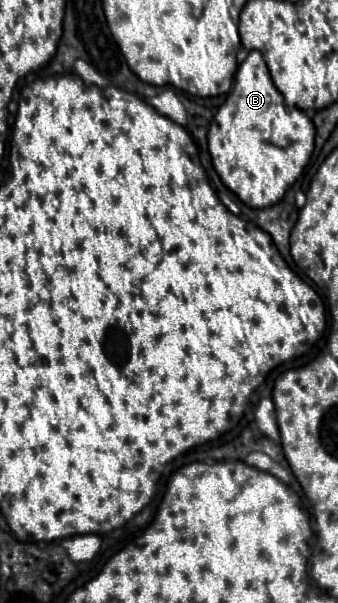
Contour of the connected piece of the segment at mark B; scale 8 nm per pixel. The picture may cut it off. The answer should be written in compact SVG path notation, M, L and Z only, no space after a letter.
M251 51L235 73L235 85L209 127L209 153L221 181L249 207L275 205L307 165L315 127L295 105L287 105L275 89L259 51Z

